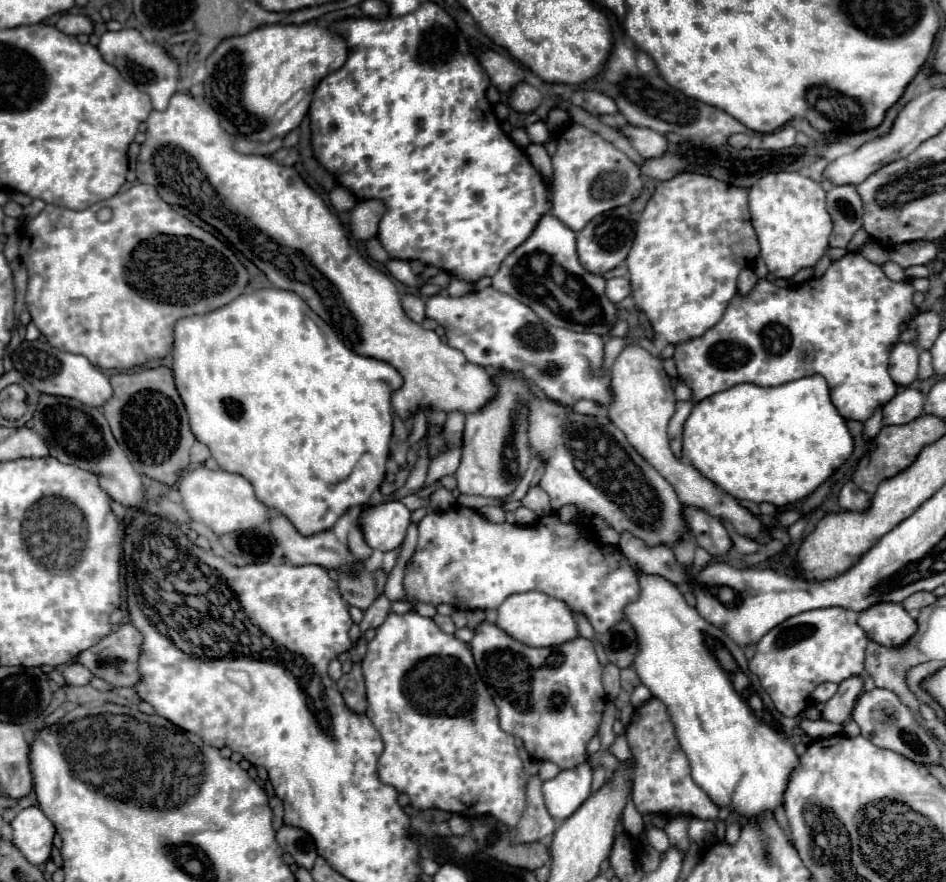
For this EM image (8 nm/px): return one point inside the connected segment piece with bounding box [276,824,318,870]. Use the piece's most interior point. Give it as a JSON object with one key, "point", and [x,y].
{"point":[295,841]}

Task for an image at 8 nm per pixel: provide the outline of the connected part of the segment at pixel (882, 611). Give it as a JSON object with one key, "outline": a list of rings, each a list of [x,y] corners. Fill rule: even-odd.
{"outline":[[[880,602],[858,614],[858,626],[882,646],[900,646],[916,632],[916,620],[898,602]]]}

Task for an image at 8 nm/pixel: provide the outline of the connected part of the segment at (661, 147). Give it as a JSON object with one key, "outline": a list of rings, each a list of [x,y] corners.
{"outline":[[[622,126],[620,132],[630,140],[630,144],[638,150],[642,158],[660,158],[668,150],[668,140],[666,136],[646,130],[646,128],[636,128],[636,126]]]}

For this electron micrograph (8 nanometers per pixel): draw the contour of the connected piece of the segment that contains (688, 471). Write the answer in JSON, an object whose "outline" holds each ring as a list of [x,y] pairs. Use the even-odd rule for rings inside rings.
{"outline":[[[626,344],[610,368],[610,394],[612,402],[608,404],[608,418],[626,434],[630,446],[634,446],[634,450],[638,450],[638,454],[642,454],[642,458],[646,458],[646,462],[650,462],[658,474],[670,482],[682,504],[702,508],[716,518],[732,522],[736,532],[742,536],[756,538],[762,532],[762,524],[752,512],[742,508],[730,494],[718,490],[718,486],[706,480],[692,464],[674,458],[666,428],[676,410],[676,398],[660,358],[652,356],[638,344]]]}

